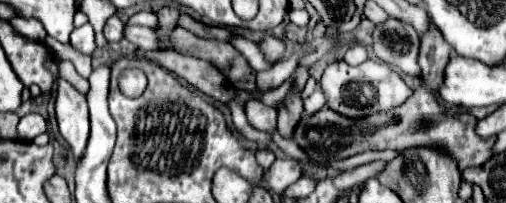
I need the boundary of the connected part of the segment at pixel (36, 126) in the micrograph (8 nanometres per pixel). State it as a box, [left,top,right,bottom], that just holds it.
[18,113,46,141]

